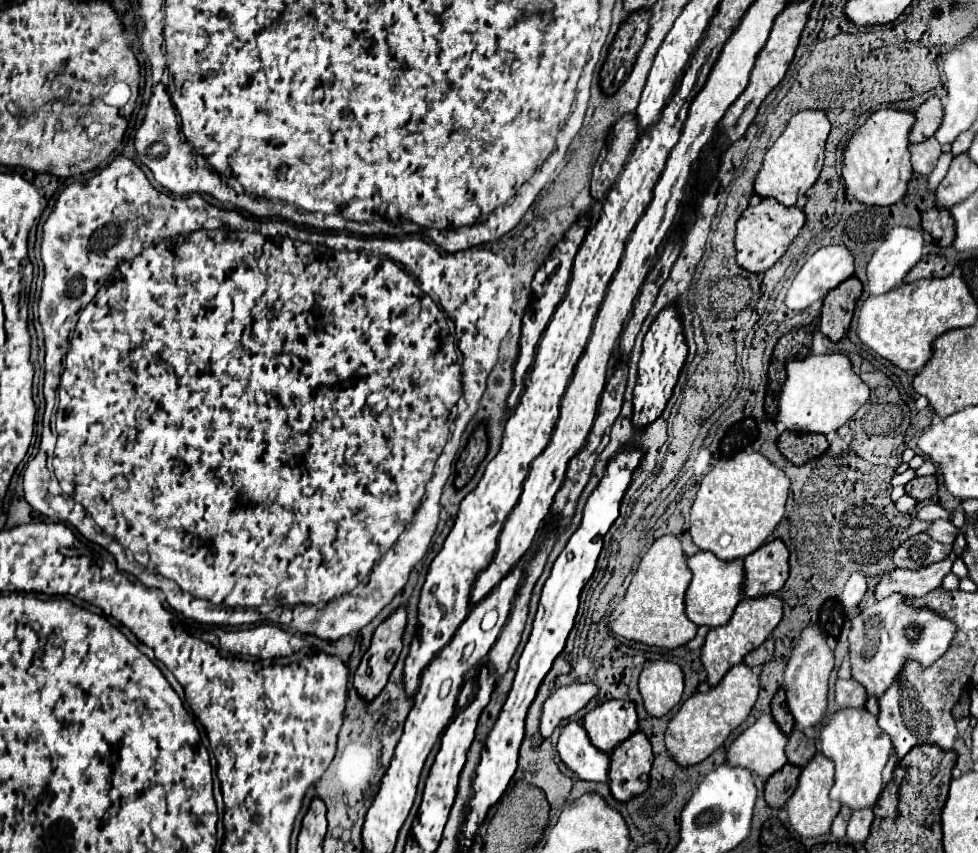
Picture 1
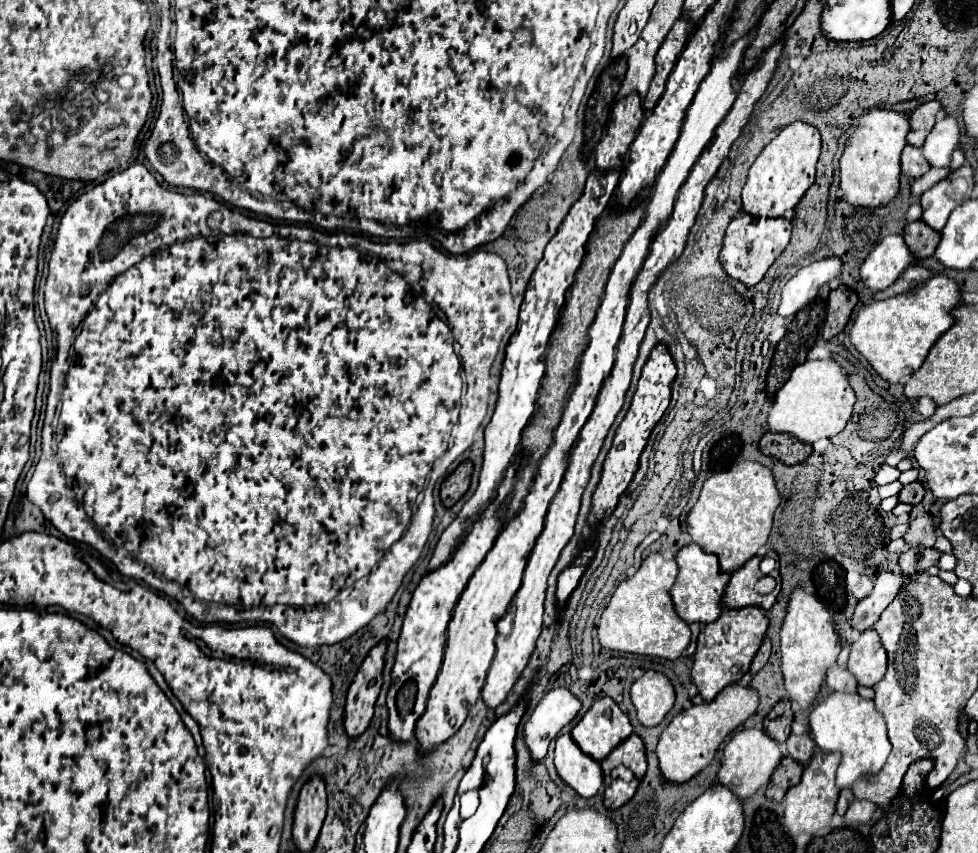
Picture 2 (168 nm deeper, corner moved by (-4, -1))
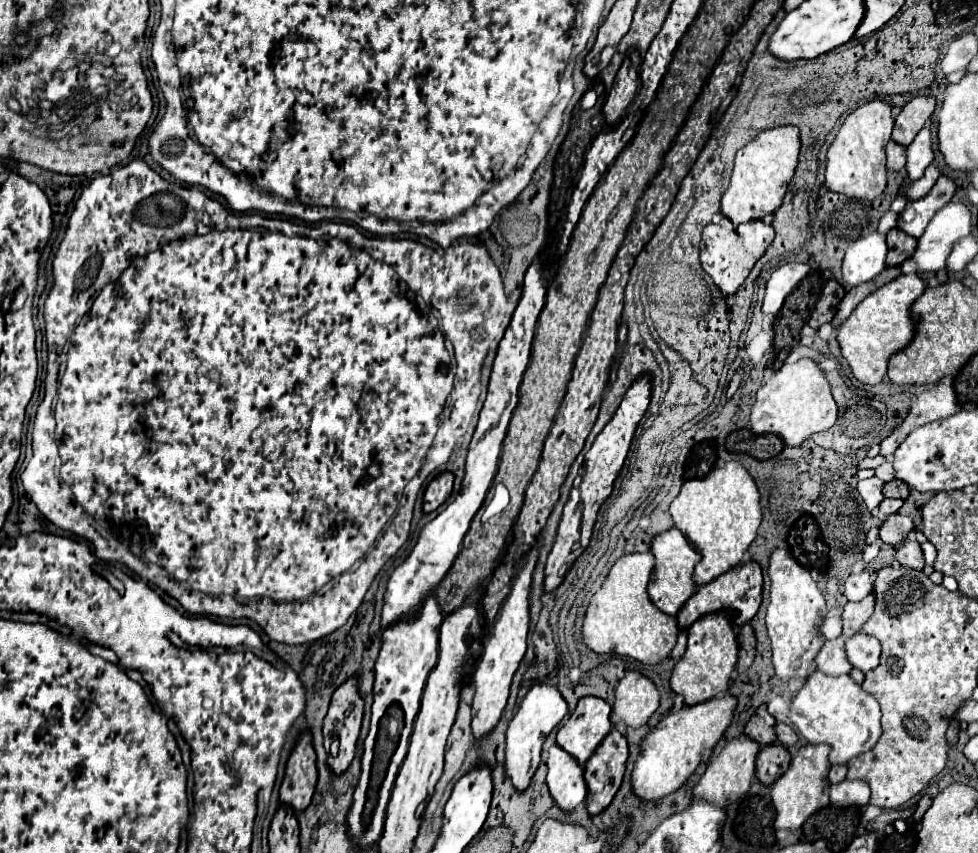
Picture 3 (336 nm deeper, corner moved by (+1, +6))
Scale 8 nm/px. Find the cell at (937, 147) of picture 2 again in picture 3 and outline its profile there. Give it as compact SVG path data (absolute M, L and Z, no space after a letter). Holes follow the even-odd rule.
M923 127L917 137L913 139L913 143L907 147L907 179L915 181L919 179L925 169L931 165L933 161L933 149L931 149L931 131L929 127Z

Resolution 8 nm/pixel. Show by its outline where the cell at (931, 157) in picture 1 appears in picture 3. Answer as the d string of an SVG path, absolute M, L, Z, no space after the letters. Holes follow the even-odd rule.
M895 141L887 143L887 169L901 171L905 167L905 147L897 145Z

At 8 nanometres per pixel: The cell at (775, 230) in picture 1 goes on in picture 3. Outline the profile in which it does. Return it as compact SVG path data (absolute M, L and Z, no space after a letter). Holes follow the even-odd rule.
M715 215L713 221L701 233L699 245L701 267L713 279L713 283L719 287L723 295L733 295L749 275L753 263L757 263L765 253L765 249L771 245L773 237L775 237L773 227L761 221L747 221L741 223L737 229L733 229L733 223L727 217Z

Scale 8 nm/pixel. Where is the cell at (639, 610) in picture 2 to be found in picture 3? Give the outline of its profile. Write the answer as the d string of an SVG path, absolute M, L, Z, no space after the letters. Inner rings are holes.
M633 553L623 555L611 567L607 579L599 591L591 597L585 611L585 621L581 627L581 643L599 655L619 655L631 657L645 665L657 665L669 657L675 647L679 629L677 621L671 615L661 613L647 595L647 583L653 571L651 553Z

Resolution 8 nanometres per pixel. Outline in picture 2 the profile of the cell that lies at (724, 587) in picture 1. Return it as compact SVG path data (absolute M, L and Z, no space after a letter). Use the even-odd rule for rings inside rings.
M688 544L676 554L676 562L680 572L676 584L670 590L670 596L674 600L678 616L688 624L692 622L710 624L718 620L722 614L722 592L726 588L726 582L730 580L730 574L720 570L718 556L706 554L702 548L698 548L698 544Z

